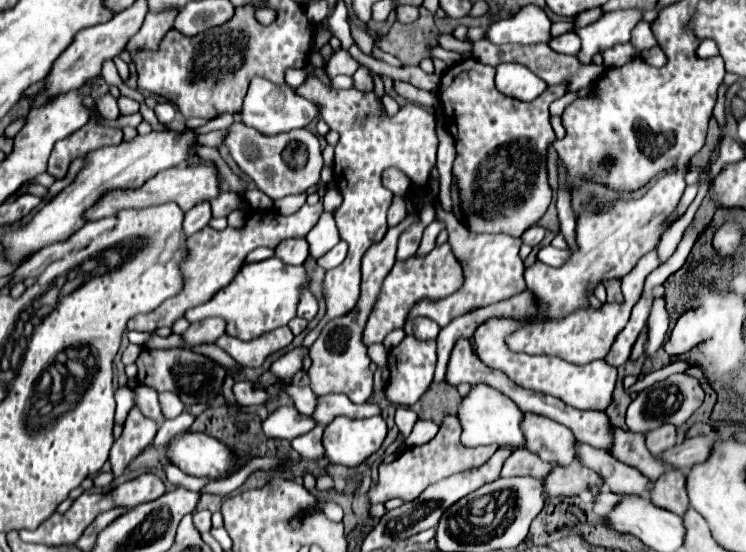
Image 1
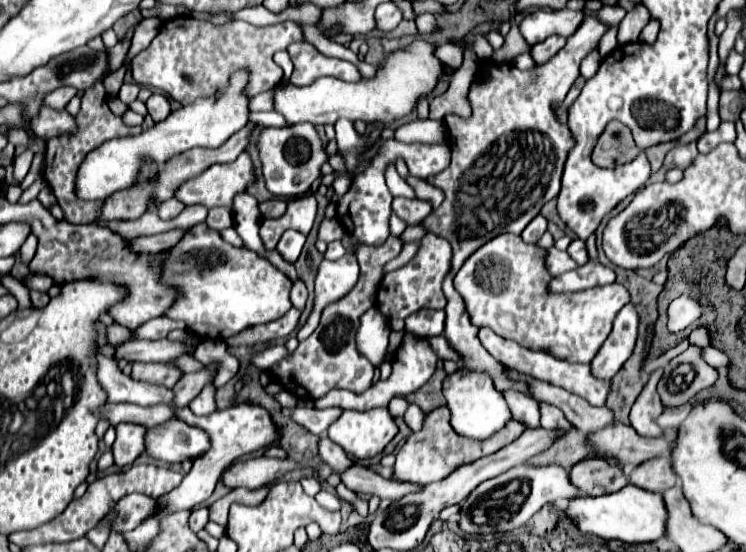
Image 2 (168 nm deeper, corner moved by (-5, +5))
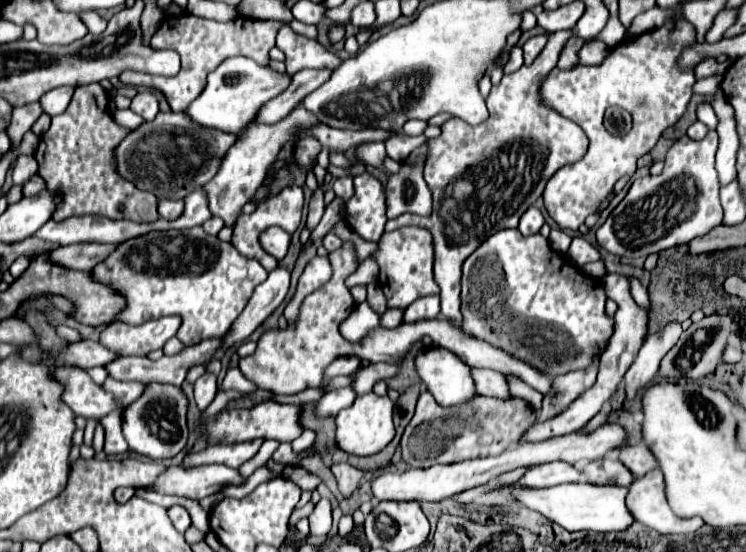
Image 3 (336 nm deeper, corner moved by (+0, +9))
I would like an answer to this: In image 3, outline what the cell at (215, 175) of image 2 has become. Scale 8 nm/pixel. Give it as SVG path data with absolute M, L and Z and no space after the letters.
M296 107L292 111L292 115L288 115L286 119L282 119L282 123L274 123L274 125L252 125L250 131L242 137L242 141L234 143L228 153L222 157L220 169L216 173L216 177L206 183L204 187L200 187L206 197L208 197L208 205L212 215L218 215L224 219L226 225L234 225L238 211L252 199L252 195L256 193L256 189L262 185L262 179L266 177L266 169L268 165L276 159L280 147L298 135L298 125L316 125L318 121L314 121L314 117L310 113L306 113L306 109Z

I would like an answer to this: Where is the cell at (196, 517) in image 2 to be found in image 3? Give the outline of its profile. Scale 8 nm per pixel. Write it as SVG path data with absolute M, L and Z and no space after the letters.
M170 507L168 509L168 515L170 515L170 519L172 519L172 523L174 523L174 527L180 531L180 533L184 533L188 527L190 527L190 515L188 515L188 511L184 509L184 507Z

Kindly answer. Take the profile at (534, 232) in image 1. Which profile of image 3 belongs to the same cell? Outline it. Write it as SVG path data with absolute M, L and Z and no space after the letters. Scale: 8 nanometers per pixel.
M530 207L524 215L522 215L522 219L520 219L520 233L522 235L534 235L534 233L538 233L540 231L540 227L544 225L544 217L542 217L542 213L536 209L536 207Z

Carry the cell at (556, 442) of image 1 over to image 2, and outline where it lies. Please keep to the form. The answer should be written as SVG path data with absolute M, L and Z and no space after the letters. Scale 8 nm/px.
M503 391L507 399L507 407L511 411L511 417L521 421L525 427L537 427L539 425L539 407L537 401L529 395L519 395L519 391Z

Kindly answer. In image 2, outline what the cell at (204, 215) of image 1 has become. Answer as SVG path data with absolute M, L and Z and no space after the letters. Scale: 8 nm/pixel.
M173 229L173 231L167 231L167 233L159 233L159 235L151 235L151 237L139 237L139 239L133 239L129 243L129 249L131 253L137 251L137 255L143 255L143 253L159 253L167 247L173 247L175 243L179 243L179 239L183 237L183 229Z

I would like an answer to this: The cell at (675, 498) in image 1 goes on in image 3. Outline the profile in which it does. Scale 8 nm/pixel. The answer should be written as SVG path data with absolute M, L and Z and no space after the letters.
M626 445L618 457L634 477L640 477L652 469L658 469L658 461L646 445Z

